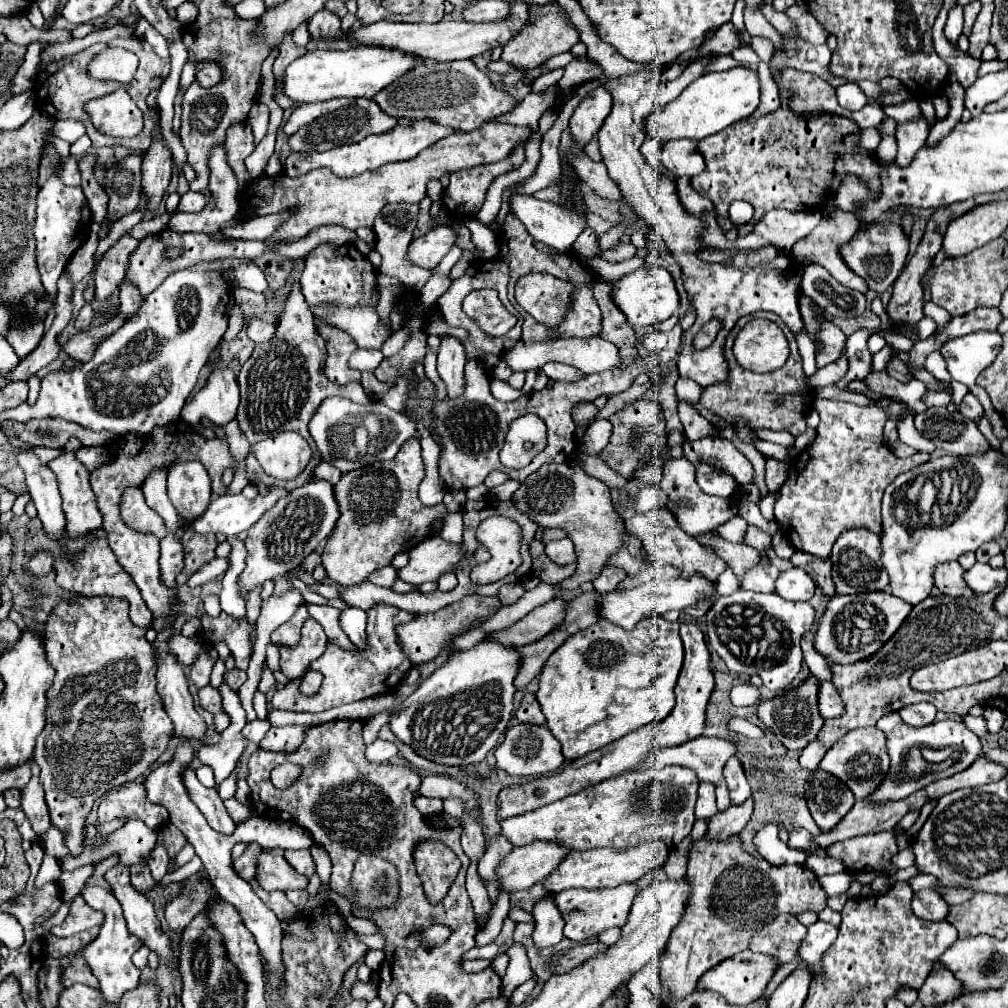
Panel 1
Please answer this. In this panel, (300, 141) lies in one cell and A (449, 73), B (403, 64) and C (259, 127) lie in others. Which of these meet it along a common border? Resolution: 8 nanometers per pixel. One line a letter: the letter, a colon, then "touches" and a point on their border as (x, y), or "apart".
A: touches (383, 111)
B: touches (364, 97)
C: apart

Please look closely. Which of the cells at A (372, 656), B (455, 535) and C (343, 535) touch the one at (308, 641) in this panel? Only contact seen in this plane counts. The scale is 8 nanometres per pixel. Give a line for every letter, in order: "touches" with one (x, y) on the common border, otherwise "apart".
A: touches (318, 657)
B: apart
C: apart

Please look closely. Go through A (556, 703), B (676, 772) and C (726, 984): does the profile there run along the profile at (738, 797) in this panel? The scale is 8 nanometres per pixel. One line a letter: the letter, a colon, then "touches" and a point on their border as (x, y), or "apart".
A: apart
B: apart
C: apart

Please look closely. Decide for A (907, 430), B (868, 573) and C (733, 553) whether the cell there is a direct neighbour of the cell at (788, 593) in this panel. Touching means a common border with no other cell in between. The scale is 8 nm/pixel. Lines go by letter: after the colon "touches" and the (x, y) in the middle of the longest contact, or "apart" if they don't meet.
A: apart
B: apart
C: apart

